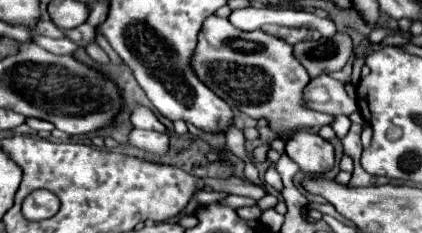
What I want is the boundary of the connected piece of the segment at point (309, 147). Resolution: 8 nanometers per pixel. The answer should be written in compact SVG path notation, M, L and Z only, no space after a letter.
M306 129L286 141L286 155L308 175L322 175L334 167L332 143Z

